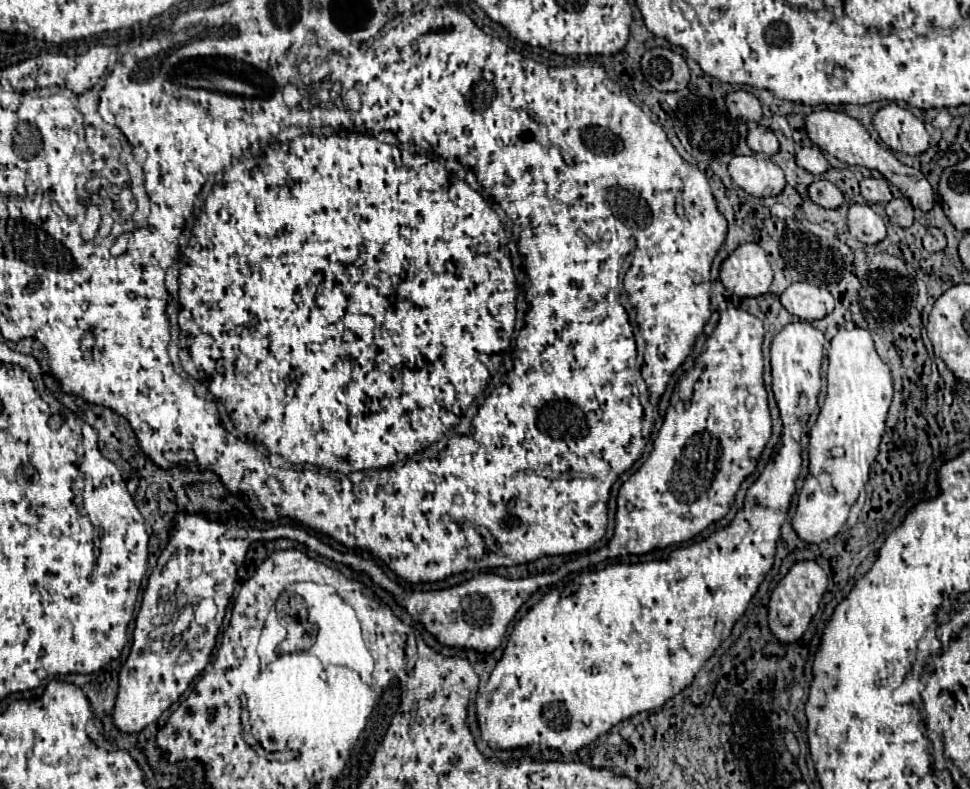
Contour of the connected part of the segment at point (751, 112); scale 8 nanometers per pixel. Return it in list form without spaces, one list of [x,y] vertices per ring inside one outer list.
[[[744,90],[728,94],[726,108],[732,118],[742,118],[746,122],[760,122],[760,118],[762,118],[760,102],[750,92],[744,92]]]

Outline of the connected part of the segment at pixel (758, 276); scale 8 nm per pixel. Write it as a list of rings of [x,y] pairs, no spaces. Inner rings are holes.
[[[758,244],[738,246],[720,268],[724,288],[742,298],[764,296],[772,284],[772,268]]]

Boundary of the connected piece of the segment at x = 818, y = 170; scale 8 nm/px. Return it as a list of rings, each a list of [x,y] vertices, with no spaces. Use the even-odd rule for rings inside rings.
[[[818,146],[802,148],[802,150],[796,154],[796,164],[800,164],[804,170],[808,170],[808,172],[812,172],[812,174],[816,174],[816,176],[824,174],[824,172],[830,168],[828,160],[824,158],[824,154],[822,154],[822,150],[820,150]]]

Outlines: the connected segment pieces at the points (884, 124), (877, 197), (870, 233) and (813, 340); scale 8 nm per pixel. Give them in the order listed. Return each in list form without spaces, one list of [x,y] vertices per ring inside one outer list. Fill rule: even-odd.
[[[894,102],[874,114],[874,130],[888,148],[908,156],[926,152],[930,144],[930,134],[926,132],[924,122]]]
[[[864,178],[860,182],[860,192],[866,198],[866,202],[888,204],[892,200],[892,192],[890,192],[888,180],[884,180],[884,178]]]
[[[852,204],[848,210],[848,228],[862,244],[878,244],[886,238],[884,220],[868,204]]]
[[[794,322],[774,338],[770,348],[772,390],[782,422],[806,422],[816,408],[820,394],[820,366],[824,358],[824,334],[810,322]]]

